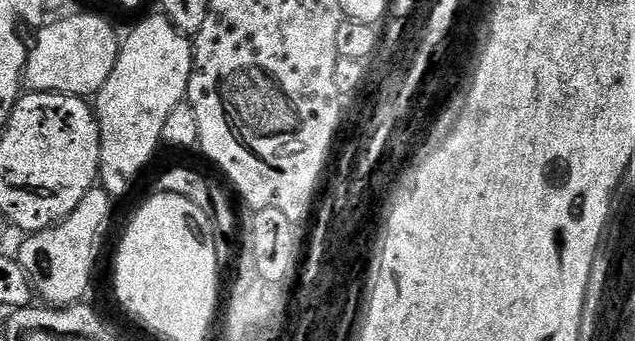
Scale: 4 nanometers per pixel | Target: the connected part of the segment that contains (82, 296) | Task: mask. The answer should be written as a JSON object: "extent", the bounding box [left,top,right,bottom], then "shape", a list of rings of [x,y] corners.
{"extent":[16,189,115,307],"shape":[[[90,189],[88,195],[76,203],[76,211],[72,211],[72,215],[44,231],[29,234],[19,247],[16,259],[30,276],[35,294],[43,297],[47,306],[65,307],[87,300],[86,292],[90,289],[90,280],[94,277],[94,268],[98,265],[98,256],[102,253],[102,244],[114,217],[114,205],[115,198],[105,189]]]}

